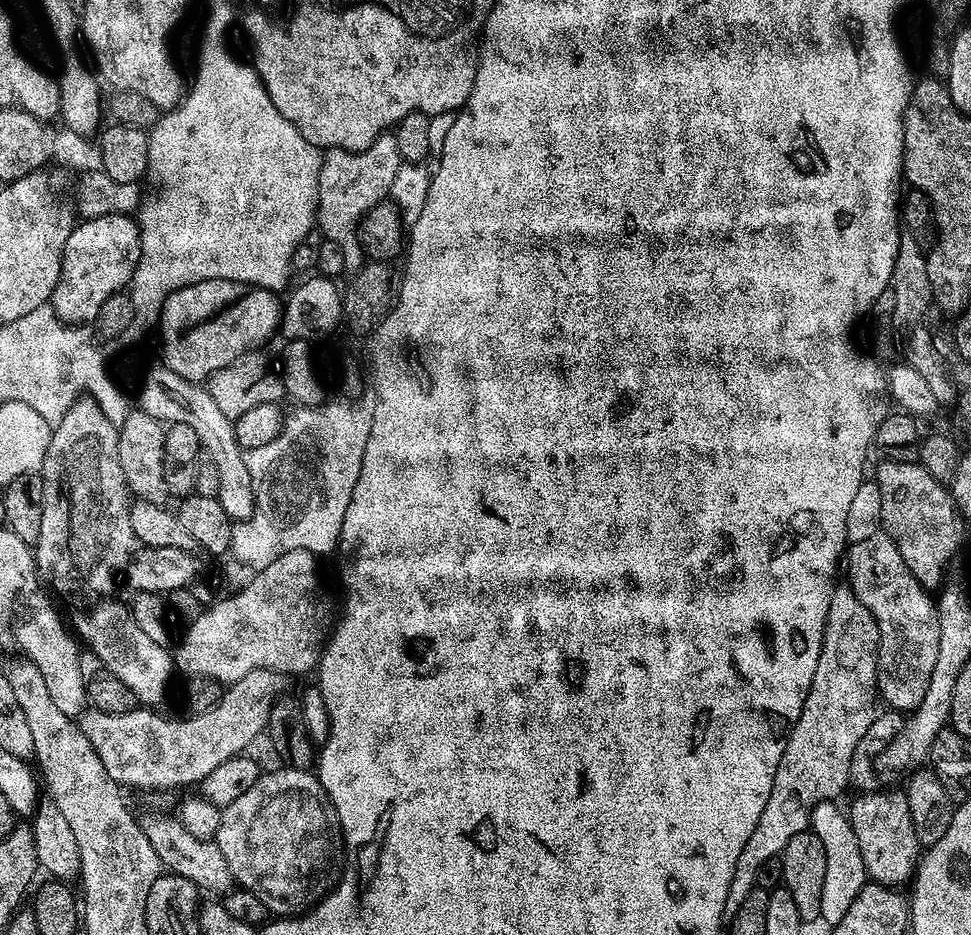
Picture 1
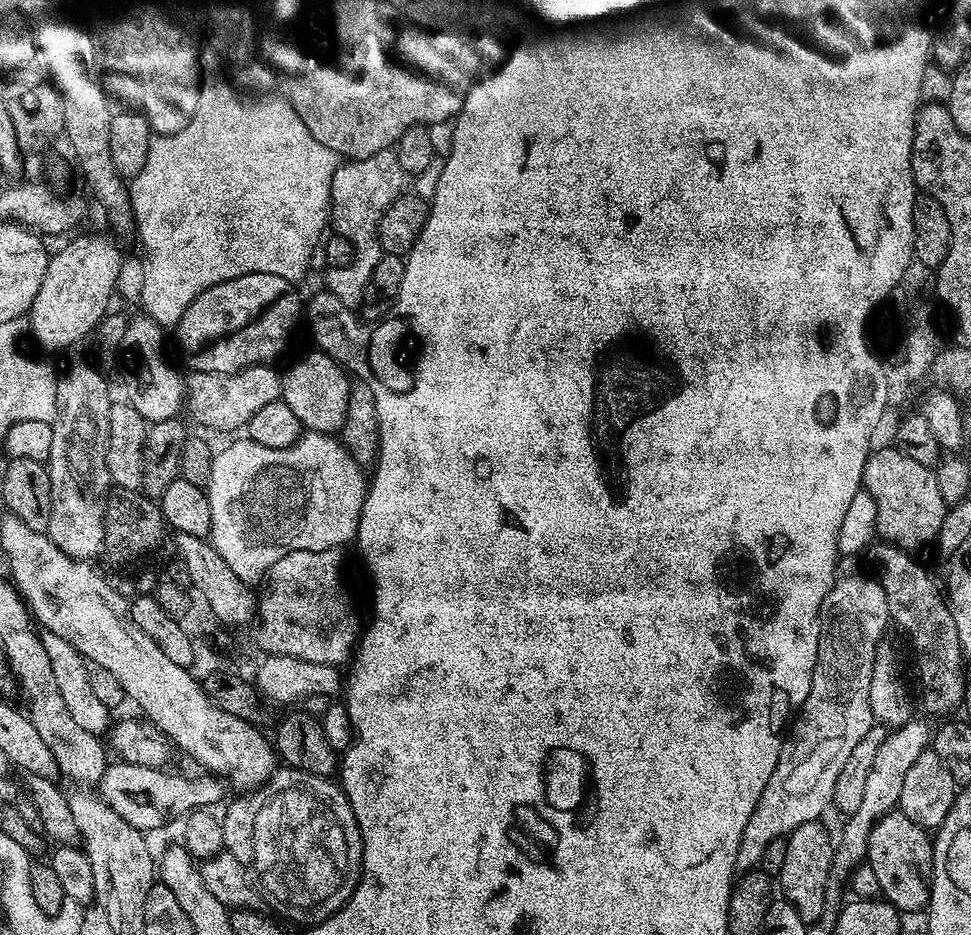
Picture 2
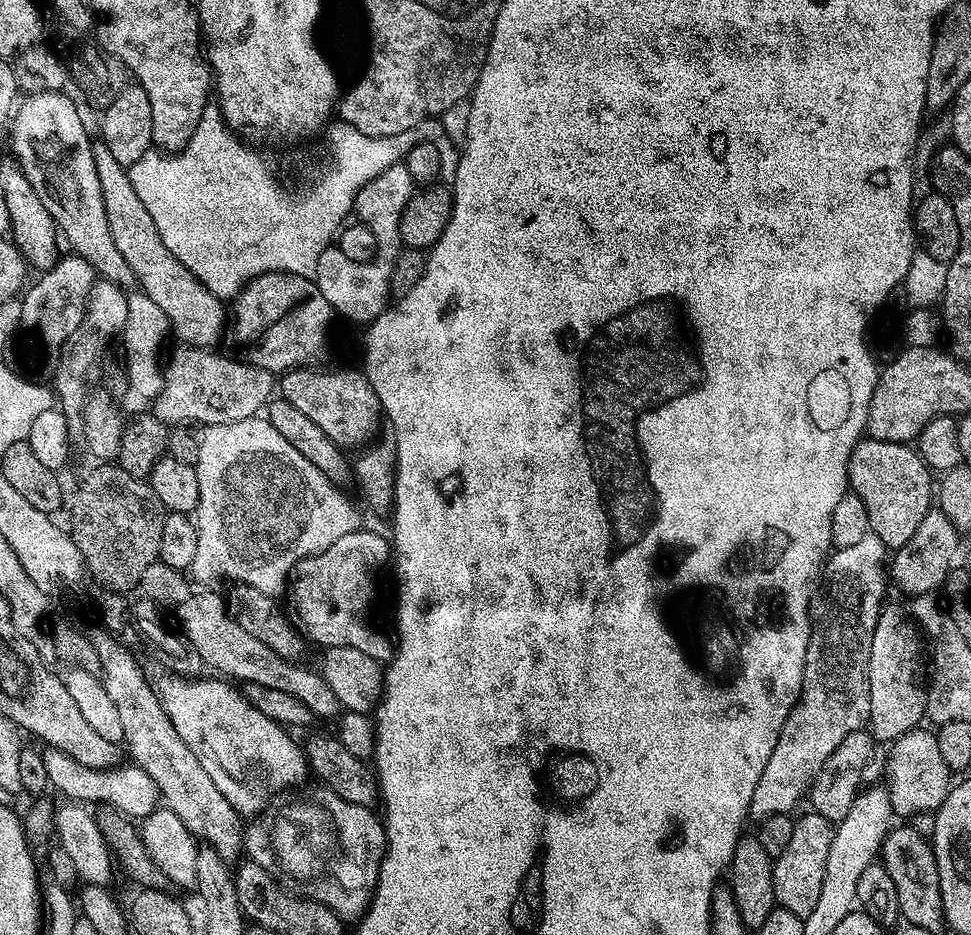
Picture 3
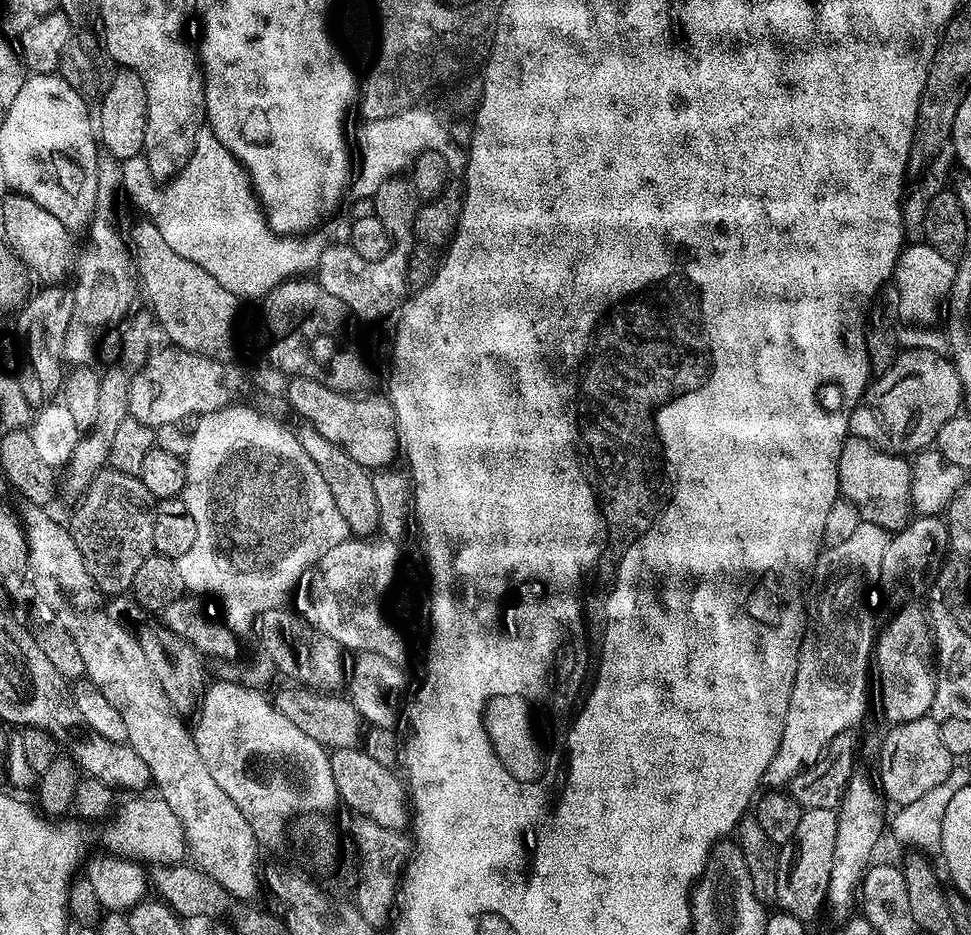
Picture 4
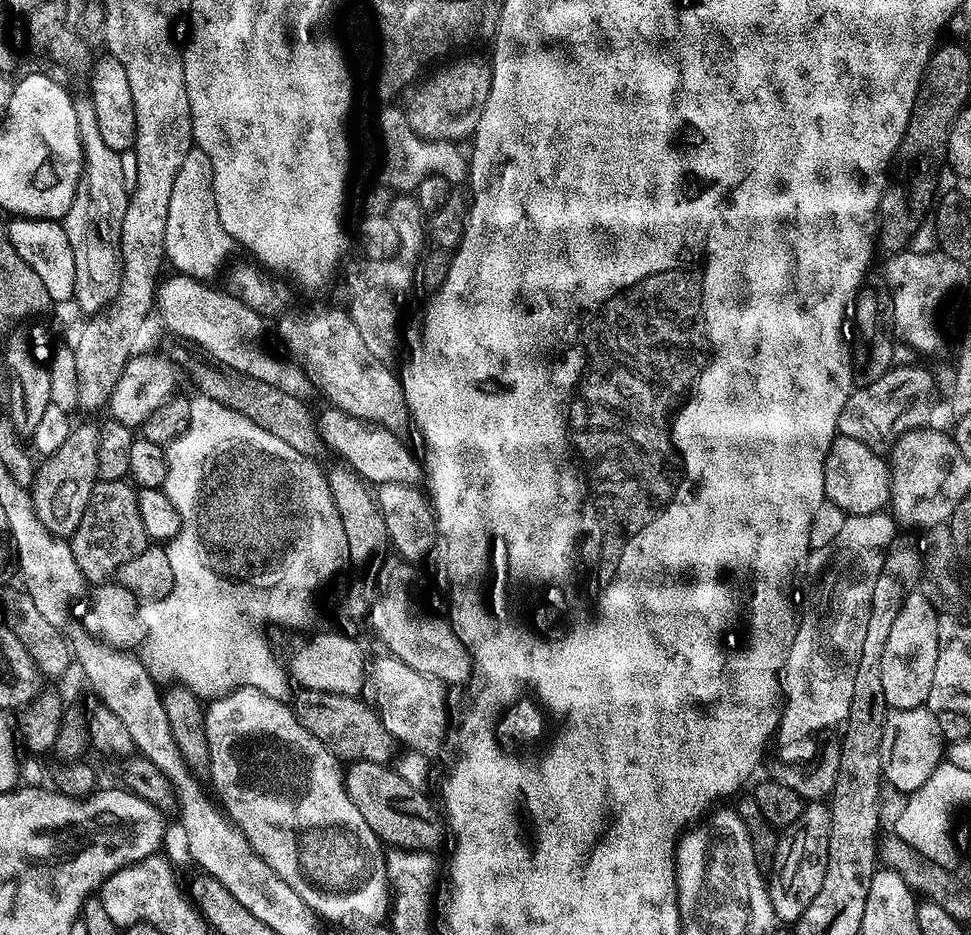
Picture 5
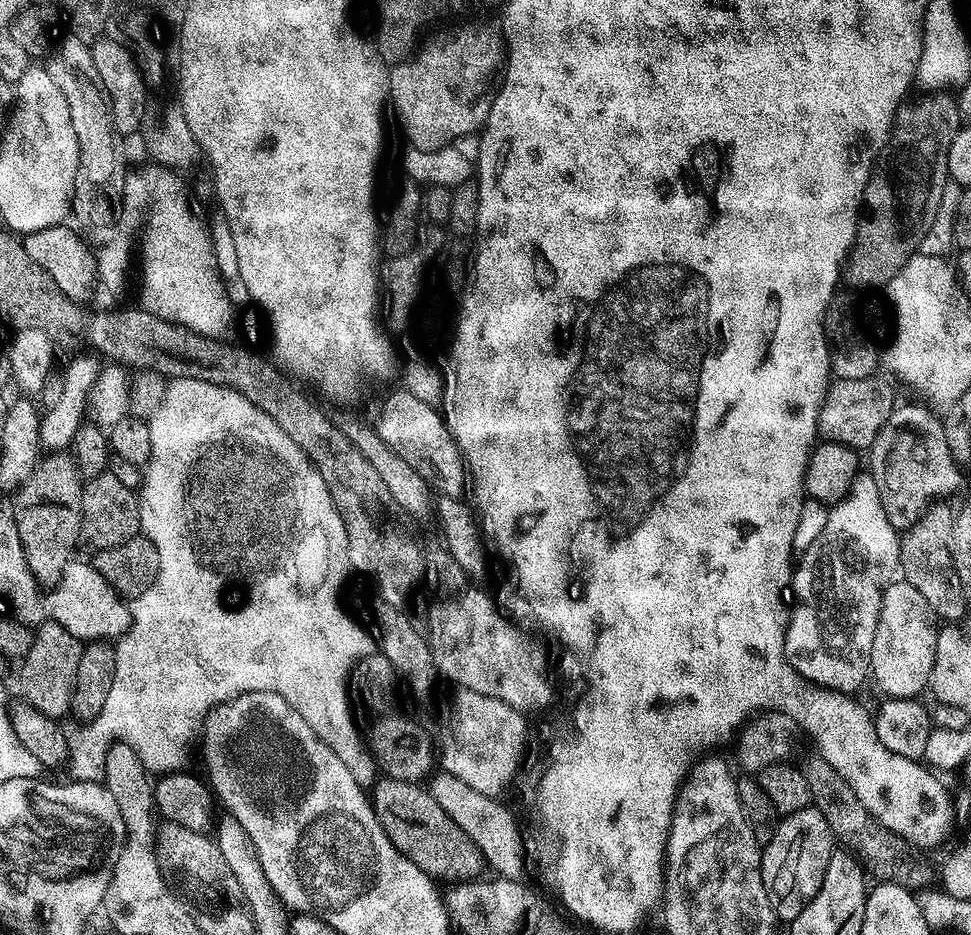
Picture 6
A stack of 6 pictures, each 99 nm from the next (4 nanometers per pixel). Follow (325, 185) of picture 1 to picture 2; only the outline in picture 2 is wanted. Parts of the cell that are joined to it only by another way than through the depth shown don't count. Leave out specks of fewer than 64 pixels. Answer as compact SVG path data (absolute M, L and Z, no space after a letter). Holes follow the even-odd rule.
M383 148L381 152L370 154L366 158L357 160L349 159L346 164L340 168L337 167L332 173L332 207L330 209L330 224L339 235L347 236L348 241L352 244L352 259L347 264L338 264L329 267L328 273L325 274L324 280L327 291L330 291L339 298L344 304L356 306L363 301L364 291L370 280L370 274L374 272L374 266L378 266L382 249L380 240L376 237L376 227L380 224L382 214L386 210L386 206L390 206L390 202L394 202L397 196L405 191L406 173L402 170L402 166L398 166L398 158L392 148Z

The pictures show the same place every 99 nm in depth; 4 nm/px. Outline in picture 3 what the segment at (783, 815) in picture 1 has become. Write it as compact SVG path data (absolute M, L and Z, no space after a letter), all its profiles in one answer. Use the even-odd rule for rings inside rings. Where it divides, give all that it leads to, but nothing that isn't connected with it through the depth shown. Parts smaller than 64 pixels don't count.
M871 530L866 538L854 542L854 546L837 548L824 561L822 579L813 595L810 609L812 640L806 646L800 701L790 710L782 726L778 746L774 746L774 754L770 754L770 762L766 762L762 778L758 778L758 786L754 786L754 798L750 798L748 807L749 817L753 821L756 819L756 822L761 822L772 815L791 813L792 807L809 795L813 780L830 754L838 749L839 743L850 733L861 731L867 725L870 710L870 646L874 642L874 630L886 600L884 580L886 584L886 549L882 538L878 538Z

